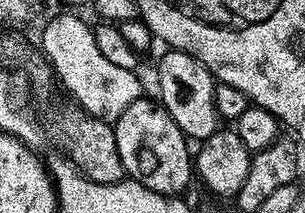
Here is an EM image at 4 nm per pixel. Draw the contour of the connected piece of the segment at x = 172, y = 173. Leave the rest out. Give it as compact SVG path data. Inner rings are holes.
M139 99L128 106L113 122L112 128L125 174L144 188L169 197L179 196L194 179L194 159L188 155L189 140L159 105L150 106Z

